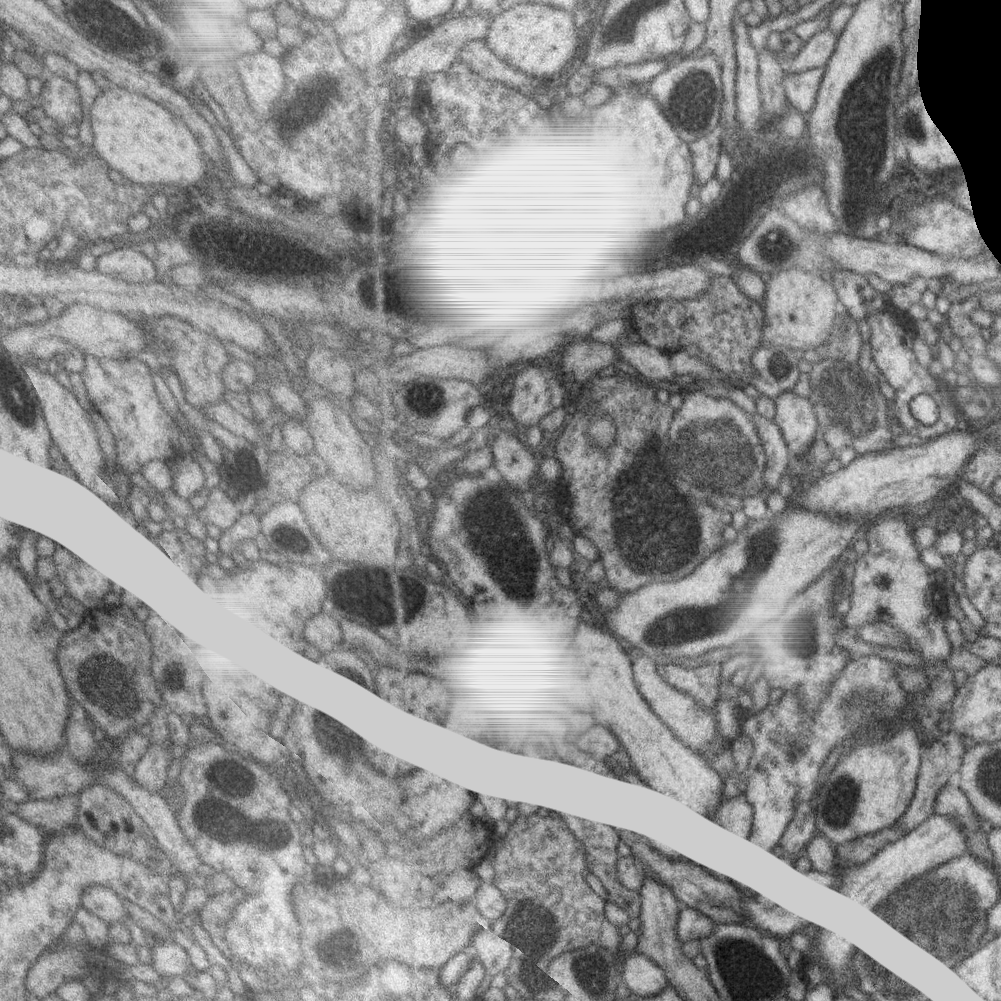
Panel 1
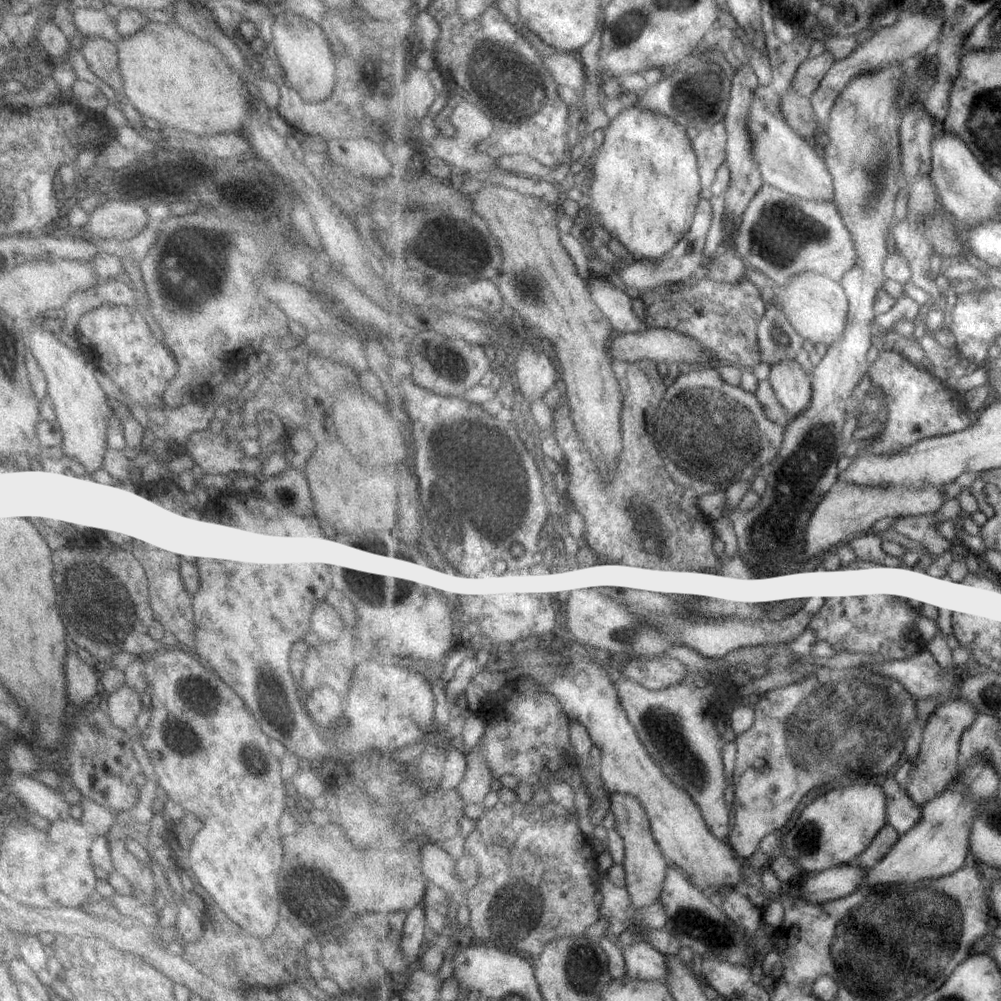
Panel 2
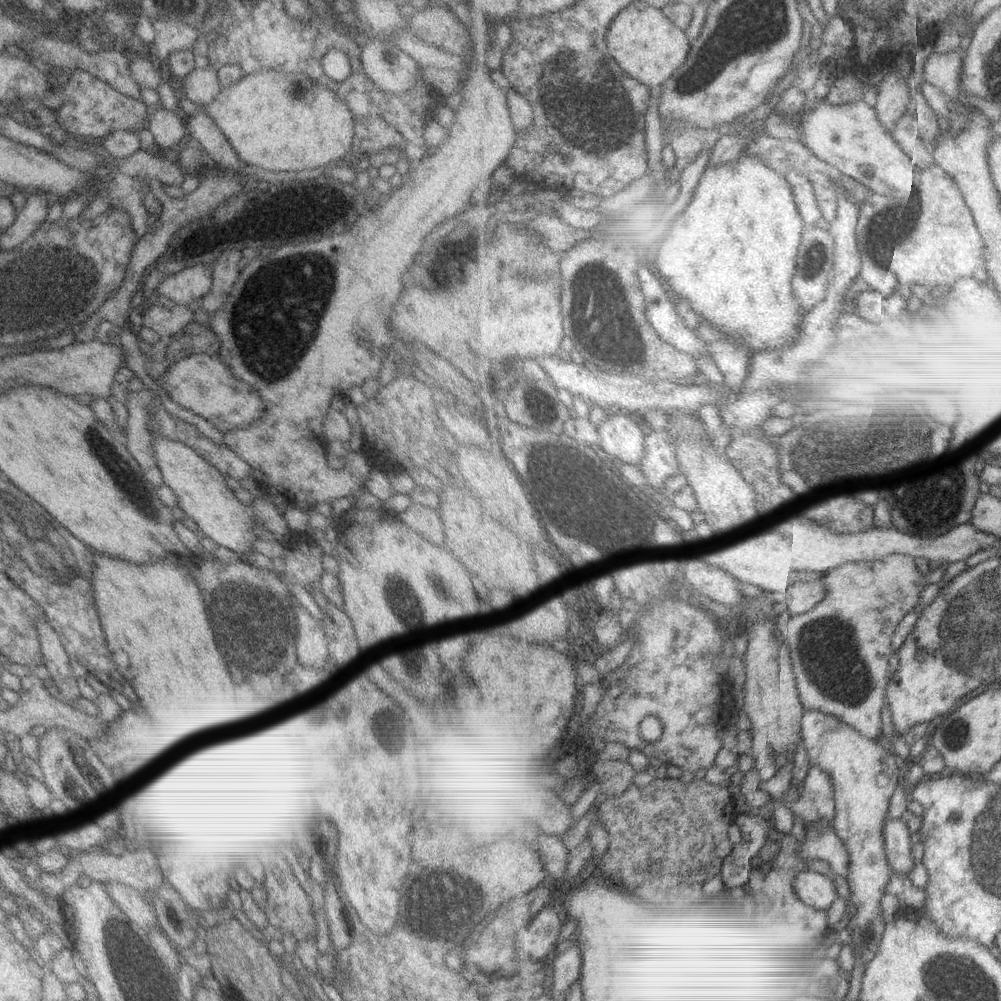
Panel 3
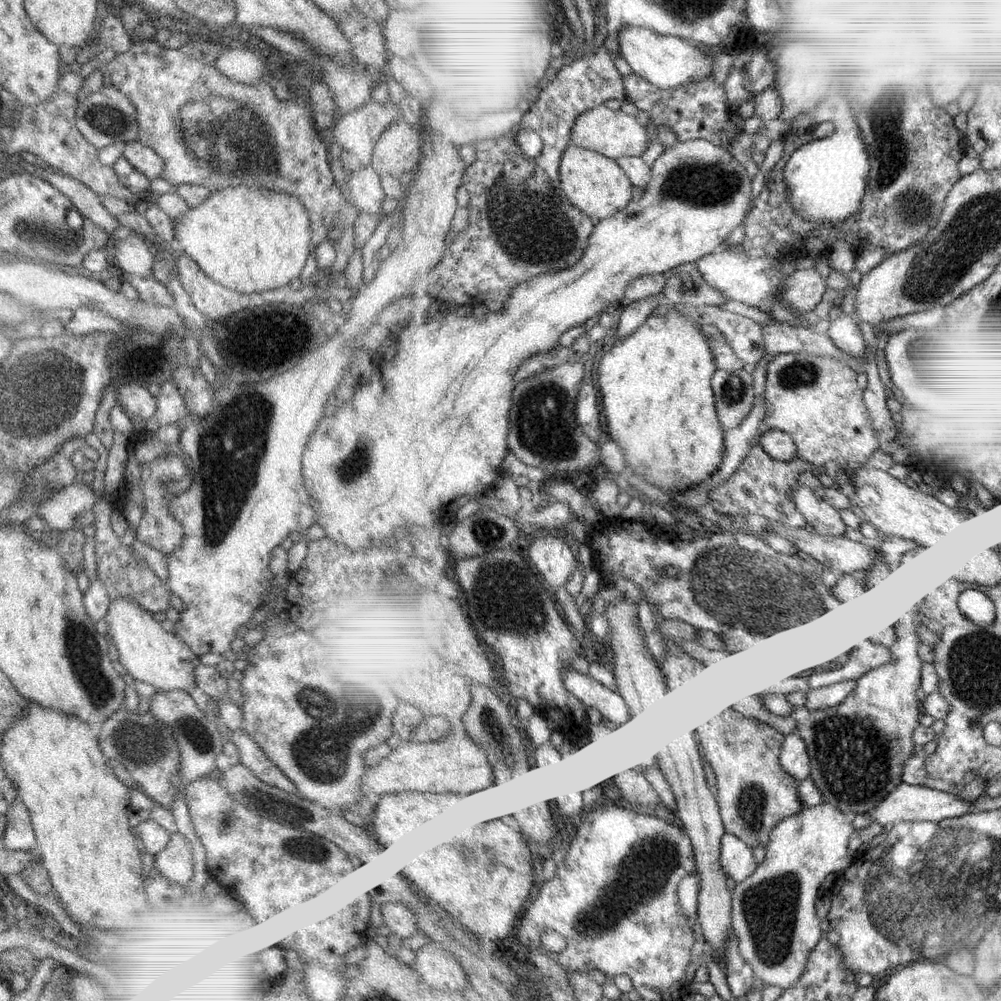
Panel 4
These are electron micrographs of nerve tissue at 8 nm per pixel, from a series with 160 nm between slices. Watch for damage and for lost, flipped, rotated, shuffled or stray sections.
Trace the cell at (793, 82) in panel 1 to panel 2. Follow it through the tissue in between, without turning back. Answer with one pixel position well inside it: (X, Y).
(917, 33)

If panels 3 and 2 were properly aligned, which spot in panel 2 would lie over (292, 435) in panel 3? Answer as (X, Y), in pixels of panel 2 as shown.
(183, 397)

